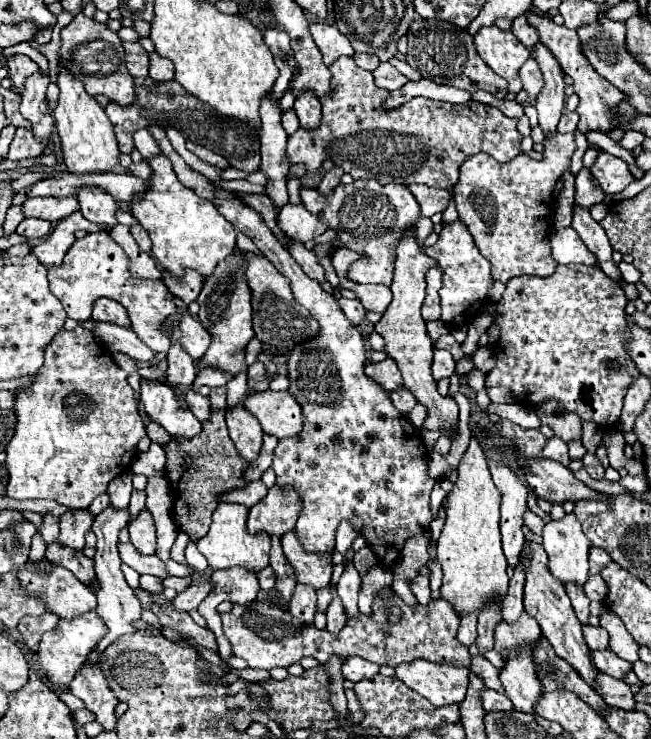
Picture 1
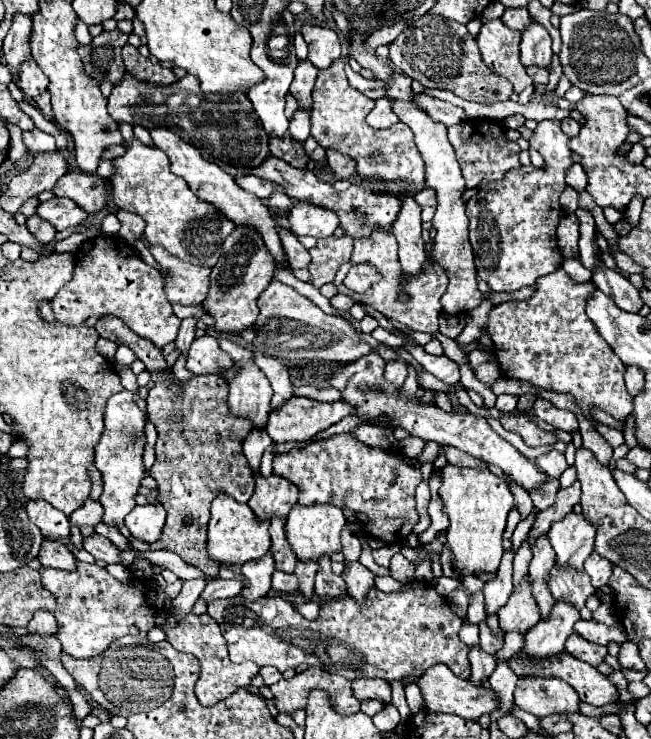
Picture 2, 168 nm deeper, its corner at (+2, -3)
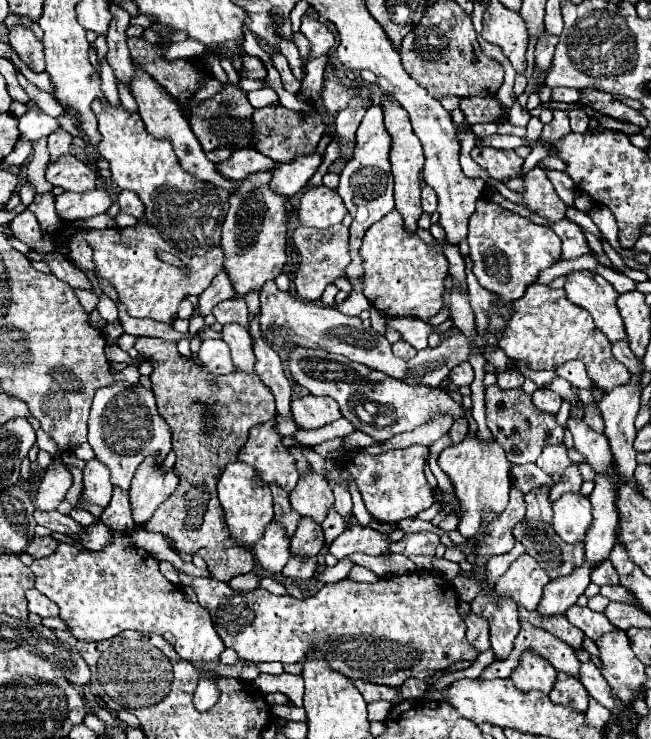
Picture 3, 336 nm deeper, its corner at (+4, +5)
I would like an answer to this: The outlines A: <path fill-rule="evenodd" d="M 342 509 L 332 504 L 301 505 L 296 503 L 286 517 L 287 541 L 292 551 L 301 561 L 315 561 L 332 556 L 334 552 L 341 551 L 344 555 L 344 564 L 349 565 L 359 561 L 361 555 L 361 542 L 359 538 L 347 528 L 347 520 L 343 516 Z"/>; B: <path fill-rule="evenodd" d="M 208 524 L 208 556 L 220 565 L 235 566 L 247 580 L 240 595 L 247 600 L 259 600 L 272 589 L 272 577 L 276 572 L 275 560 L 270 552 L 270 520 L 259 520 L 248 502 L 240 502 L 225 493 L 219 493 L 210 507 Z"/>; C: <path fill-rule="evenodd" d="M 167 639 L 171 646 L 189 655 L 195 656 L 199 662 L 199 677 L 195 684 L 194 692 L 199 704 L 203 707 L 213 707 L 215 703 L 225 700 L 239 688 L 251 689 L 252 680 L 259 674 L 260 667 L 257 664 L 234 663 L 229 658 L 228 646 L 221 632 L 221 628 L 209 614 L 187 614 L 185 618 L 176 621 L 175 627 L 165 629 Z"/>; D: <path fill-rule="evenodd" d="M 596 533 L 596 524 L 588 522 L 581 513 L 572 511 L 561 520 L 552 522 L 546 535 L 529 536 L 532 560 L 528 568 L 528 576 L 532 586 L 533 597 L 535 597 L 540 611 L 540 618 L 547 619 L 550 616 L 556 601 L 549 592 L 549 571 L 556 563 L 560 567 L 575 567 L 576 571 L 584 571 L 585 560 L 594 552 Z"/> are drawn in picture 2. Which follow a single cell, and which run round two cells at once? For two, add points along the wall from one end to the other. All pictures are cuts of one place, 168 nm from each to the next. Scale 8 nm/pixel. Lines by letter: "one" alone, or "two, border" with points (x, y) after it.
A: two, border (345, 525), (339, 532), (341, 550)
B: two, border (269, 551), (261, 557), (246, 561), (239, 568)
C: one
D: two, border (546, 534), (550, 546), (555, 552), (556, 562)

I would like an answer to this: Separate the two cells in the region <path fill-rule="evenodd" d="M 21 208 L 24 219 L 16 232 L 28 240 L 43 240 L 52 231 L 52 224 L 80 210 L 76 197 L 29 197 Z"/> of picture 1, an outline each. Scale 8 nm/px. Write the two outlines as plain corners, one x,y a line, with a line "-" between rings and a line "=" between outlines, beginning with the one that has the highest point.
29,197
21,205
24,218
37,218
56,224
80,210
76,197
=
24,218
17,225
17,234
28,240
43,240
52,231
52,223
37,218

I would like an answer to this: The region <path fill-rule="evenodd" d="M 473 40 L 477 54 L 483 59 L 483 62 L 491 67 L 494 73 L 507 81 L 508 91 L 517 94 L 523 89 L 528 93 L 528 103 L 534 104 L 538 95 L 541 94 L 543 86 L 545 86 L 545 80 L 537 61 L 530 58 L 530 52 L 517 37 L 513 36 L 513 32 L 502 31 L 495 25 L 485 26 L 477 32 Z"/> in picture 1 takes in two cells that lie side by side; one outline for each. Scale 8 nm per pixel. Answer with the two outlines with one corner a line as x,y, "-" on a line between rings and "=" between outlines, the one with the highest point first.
495,25
479,30
473,40
483,62
507,81
508,91
519,93
522,89
519,69
530,59
530,52
525,45
513,36
512,31
502,31
=
533,58
527,59
519,69
519,77
521,78
522,89
528,93
528,103
534,104
538,95
541,94
543,86
545,86
545,80
537,61

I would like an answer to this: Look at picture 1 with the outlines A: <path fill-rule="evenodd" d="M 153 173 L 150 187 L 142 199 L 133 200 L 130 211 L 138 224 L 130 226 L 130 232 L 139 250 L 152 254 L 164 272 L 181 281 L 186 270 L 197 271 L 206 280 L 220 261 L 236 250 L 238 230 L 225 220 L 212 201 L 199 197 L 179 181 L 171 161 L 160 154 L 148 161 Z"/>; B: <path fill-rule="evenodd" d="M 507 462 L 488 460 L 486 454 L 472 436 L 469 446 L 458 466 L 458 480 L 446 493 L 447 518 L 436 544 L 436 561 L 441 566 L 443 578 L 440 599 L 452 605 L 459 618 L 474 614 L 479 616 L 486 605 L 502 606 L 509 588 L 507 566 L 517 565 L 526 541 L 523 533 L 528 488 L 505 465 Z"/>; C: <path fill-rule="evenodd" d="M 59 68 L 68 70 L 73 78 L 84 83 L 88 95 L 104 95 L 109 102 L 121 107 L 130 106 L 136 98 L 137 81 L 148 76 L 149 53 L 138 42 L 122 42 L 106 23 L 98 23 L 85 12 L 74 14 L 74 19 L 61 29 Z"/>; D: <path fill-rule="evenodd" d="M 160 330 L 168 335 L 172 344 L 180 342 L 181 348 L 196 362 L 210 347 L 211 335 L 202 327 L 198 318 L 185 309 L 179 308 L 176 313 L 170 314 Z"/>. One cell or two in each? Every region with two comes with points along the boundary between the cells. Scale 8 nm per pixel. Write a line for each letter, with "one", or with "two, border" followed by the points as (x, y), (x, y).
A: two, border (138, 224), (143, 227), (149, 237), (152, 253)
B: two, border (488, 460), (488, 471), (492, 482), (500, 492), (499, 531), (501, 548), (508, 564)
C: two, border (122, 42), (124, 65), (136, 81)
D: one

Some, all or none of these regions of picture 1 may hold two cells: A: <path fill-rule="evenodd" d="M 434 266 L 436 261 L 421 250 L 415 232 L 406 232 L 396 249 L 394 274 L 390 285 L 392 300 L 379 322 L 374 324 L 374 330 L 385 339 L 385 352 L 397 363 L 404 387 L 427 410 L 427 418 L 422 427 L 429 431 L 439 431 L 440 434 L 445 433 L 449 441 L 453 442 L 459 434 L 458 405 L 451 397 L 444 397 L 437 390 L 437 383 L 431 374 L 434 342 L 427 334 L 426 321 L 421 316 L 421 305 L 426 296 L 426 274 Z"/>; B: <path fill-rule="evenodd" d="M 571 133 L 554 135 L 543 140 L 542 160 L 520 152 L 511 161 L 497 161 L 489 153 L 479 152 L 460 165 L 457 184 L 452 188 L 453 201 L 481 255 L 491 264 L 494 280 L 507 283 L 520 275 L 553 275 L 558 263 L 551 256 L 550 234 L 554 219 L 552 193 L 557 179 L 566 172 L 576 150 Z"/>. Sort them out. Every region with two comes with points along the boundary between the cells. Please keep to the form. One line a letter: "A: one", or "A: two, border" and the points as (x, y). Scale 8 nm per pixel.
A: one
B: one

